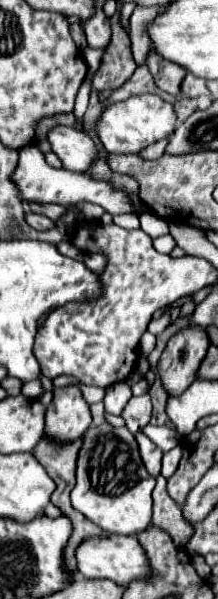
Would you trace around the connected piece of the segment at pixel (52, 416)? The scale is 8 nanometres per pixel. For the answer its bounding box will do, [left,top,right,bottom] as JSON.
[44,386,90,446]

